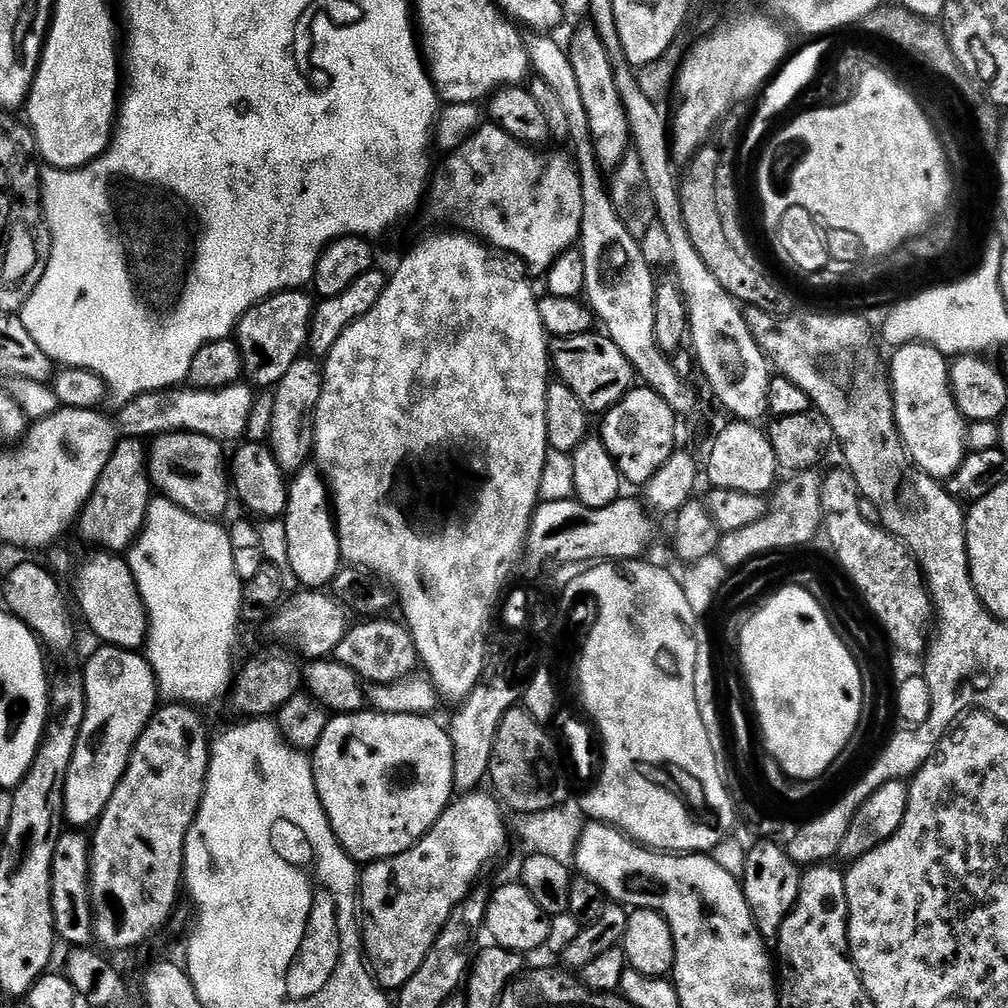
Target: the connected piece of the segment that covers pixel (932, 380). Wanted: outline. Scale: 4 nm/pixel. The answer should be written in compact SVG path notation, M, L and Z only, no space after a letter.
M928 343L904 344L897 347L890 356L896 429L900 432L909 456L921 472L941 482L947 481L947 476L948 479L955 477L970 448L969 425L956 404L949 369L949 357Z

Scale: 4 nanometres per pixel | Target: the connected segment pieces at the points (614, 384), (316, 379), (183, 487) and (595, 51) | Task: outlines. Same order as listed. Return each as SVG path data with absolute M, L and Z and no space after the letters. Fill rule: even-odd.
M600 330L578 332L553 339L550 344L550 364L555 371L556 368L560 371L561 381L574 389L581 398L586 397L586 407L592 414L607 412L613 401L621 400L638 380L638 368L636 370L634 361ZM603 388L609 393L600 392Z
M308 354L301 355L274 388L276 397L272 400L272 429L269 430L267 439L272 452L288 474L295 474L305 467L309 461L308 454L310 456L314 450L314 417L318 398L322 394L324 369L319 359L316 361L311 358L316 359Z
M192 430L187 433L187 435L182 434L182 442L178 442L176 446L176 458L180 460L180 468L170 468L170 470L154 470L150 473L152 477L152 483L154 485L155 491L157 493L163 494L167 499L173 500L174 503L180 505L180 507L186 509L188 512L195 512L197 515L203 516L205 518L212 518L219 516L218 514L224 512L228 508L228 492L230 496L230 468L226 463L226 456L224 460L224 452L220 449L221 441L217 439L215 435L209 434L203 430Z
M585 20L577 28L571 42L568 42L568 53L571 65L574 66L575 78L578 79L579 93L582 94L582 102L590 119L592 144L596 147L596 157L600 167L605 170L615 170L630 149L631 132L617 80L614 78L612 60L595 24Z

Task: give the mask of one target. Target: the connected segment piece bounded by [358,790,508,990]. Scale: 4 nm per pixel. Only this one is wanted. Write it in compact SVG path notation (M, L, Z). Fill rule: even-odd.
M473 790L457 795L448 808L438 818L438 822L434 822L434 826L421 840L410 845L406 850L402 850L393 856L381 856L369 863L368 868L359 873L358 876L358 912L362 917L362 935L364 938L364 951L367 959L370 961L371 967L374 969L374 975L381 985L388 990L398 990L406 982L410 982L410 978L414 978L414 974L418 974L418 966L422 966L422 962L426 958L426 954L430 950L430 946L434 946L434 942L438 938L438 934L442 930L442 926L448 920L453 910L464 900L468 895L472 884L480 876L480 871L499 854L504 848L504 843L508 840L508 828L504 825L504 812L501 801L497 799L491 791L482 792L483 790Z

